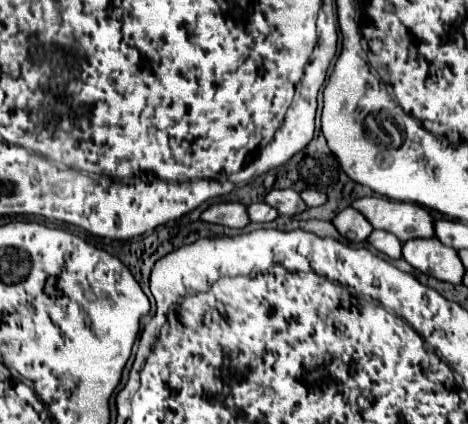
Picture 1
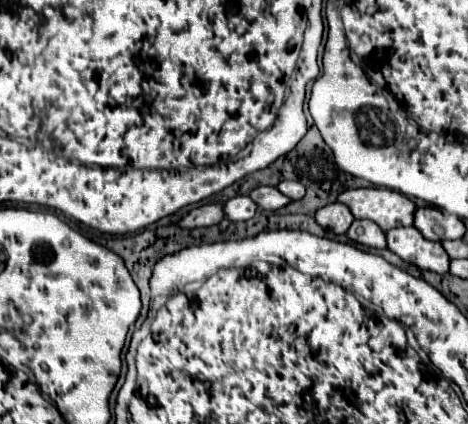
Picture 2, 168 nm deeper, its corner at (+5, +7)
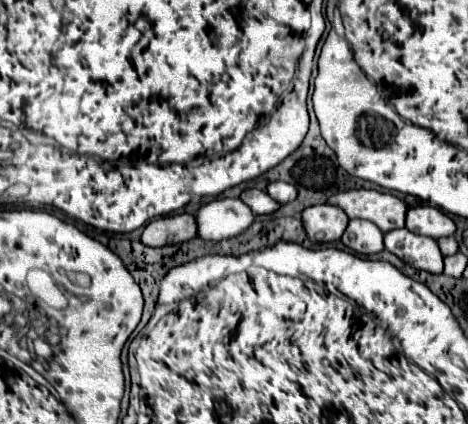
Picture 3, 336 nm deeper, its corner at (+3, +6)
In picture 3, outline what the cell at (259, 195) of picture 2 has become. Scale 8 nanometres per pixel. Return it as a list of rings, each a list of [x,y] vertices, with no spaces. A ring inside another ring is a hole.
[[[250,188],[250,190],[244,190],[240,194],[240,200],[244,204],[248,204],[248,208],[254,212],[254,214],[272,214],[280,208],[280,204],[276,204],[266,192],[262,190],[256,190],[256,188]]]

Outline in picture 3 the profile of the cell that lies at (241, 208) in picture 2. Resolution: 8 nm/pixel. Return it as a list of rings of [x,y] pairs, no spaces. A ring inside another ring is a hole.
[[[220,198],[204,204],[196,214],[198,238],[220,242],[242,234],[254,220],[252,210],[240,198]]]

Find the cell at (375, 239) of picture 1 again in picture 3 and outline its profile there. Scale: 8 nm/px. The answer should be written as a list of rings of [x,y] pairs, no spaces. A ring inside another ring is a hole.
[[[350,220],[342,234],[342,244],[358,254],[376,254],[384,250],[380,228],[368,220]]]

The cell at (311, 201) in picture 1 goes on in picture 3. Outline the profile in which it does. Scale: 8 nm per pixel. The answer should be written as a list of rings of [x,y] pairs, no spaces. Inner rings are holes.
[[[270,182],[268,188],[266,188],[266,194],[270,198],[274,198],[276,202],[280,202],[280,204],[288,204],[288,202],[292,202],[296,198],[298,192],[296,192],[294,186],[290,186],[286,182]]]

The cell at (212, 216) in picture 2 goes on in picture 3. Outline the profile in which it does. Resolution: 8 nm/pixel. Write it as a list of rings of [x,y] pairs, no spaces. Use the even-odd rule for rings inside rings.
[[[180,214],[180,216],[168,216],[168,218],[152,220],[144,228],[140,240],[146,246],[160,248],[160,246],[166,246],[166,244],[178,244],[178,242],[192,240],[194,236],[196,236],[194,216]]]

